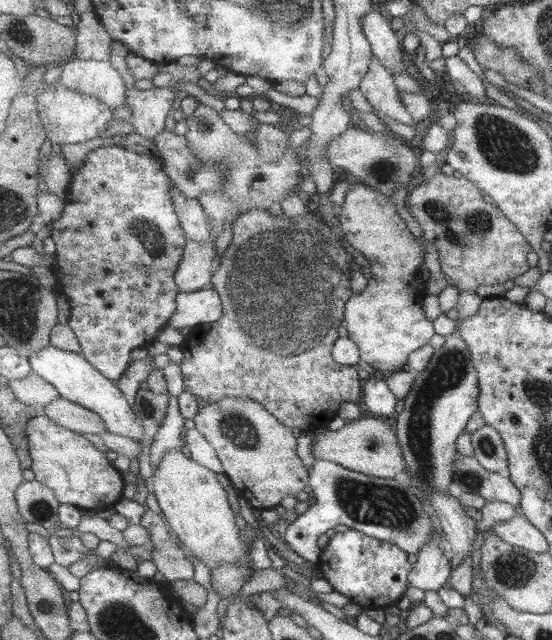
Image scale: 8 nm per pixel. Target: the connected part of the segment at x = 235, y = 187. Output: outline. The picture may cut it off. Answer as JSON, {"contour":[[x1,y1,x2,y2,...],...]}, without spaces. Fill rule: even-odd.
{"contour":[[204,103,199,105,199,110,195,110,195,112,193,112,193,116,185,118,185,121,188,126,185,137,189,139,189,147,193,149,193,153,195,153,195,155,197,155,197,157,199,157,203,163,221,163,223,167,227,167,227,178,225,178,225,184,223,184,223,188,221,188,219,192,203,192,203,194,197,198,201,201,201,205,206,209,210,215,210,218,212,219,212,226,214,227,214,232,212,234,214,235,214,240,221,234,221,230,223,230,223,227,225,227,225,223,228,223,233,227,236,218,242,216,245,211,252,210,253,208,264,208,264,210,266,210,269,208,269,206,271,206,271,204,273,204,273,202,279,202,281,205,283,199,285,199,289,193,297,193,297,189,301,188,300,180,302,175,306,172,307,160,304,156,300,155,300,150,291,149,285,125,268,125,261,123,261,128,259,128,259,137,255,132,255,138,249,139,246,135,237,134,235,130,231,130,231,128,227,126,227,122,221,118,220,112,217,112,217,110,214,110]]}

